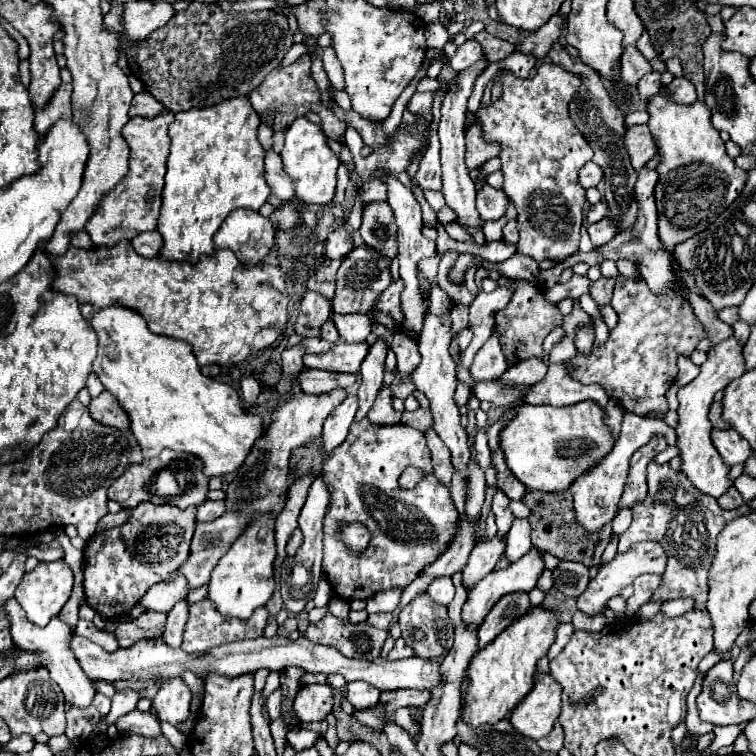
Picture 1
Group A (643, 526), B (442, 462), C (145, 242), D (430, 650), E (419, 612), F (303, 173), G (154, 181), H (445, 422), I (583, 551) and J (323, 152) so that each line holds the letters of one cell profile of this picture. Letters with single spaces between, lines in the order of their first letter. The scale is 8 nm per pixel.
A
B
C
D E
F J
G
H
I

